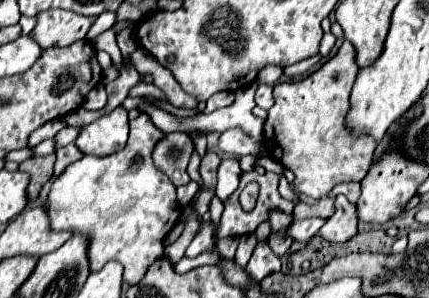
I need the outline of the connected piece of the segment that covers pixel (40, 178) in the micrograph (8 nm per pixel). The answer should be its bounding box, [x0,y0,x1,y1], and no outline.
[20,154,56,200]

